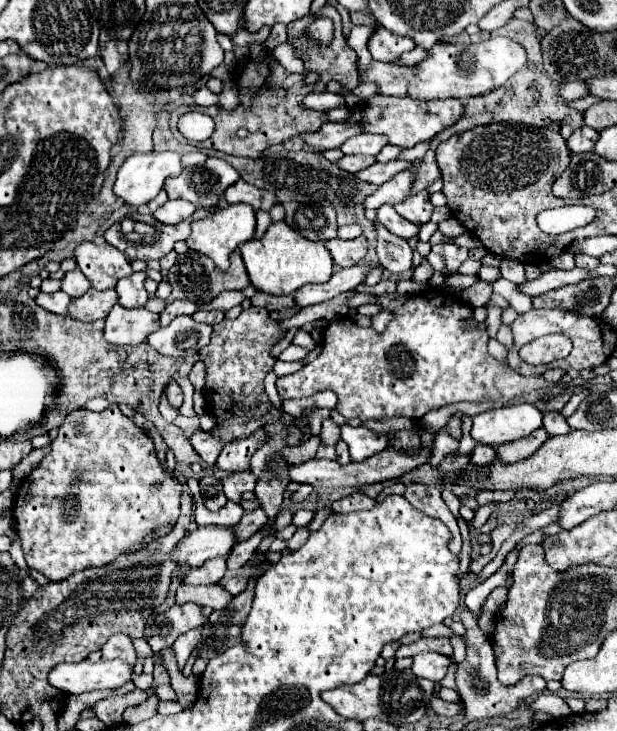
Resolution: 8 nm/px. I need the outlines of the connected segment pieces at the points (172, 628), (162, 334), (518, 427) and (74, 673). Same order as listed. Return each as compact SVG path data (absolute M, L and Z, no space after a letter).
M187 603L187 605L173 605L171 609L159 613L153 621L151 627L147 627L145 639L151 645L153 653L159 655L163 649L171 647L175 643L175 639L183 633L187 633L189 629L203 625L203 617L201 617L201 607L195 603Z
M187 315L175 317L167 327L157 329L149 335L147 343L161 355L169 357L191 357L211 341L211 327L197 323Z
M531 403L509 405L505 409L491 409L473 417L471 437L483 445L503 445L527 437L541 427L543 413Z
M111 659L111 661L79 661L79 663L59 663L51 673L49 681L53 687L65 693L85 693L95 689L119 689L133 679L133 665Z

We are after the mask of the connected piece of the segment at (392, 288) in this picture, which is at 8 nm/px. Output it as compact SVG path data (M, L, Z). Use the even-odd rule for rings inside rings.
M392 280L380 281L374 286L367 286L365 283L362 283L355 289L355 291L365 291L365 293L369 293L369 291L373 291L375 295L387 295L391 293L395 293L397 288L397 284Z

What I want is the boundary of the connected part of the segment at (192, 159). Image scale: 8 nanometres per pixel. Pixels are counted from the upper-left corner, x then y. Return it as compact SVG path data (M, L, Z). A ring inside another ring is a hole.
M193 151L186 153L182 156L181 162L183 163L183 168L188 166L199 166L203 165L208 157L204 155L201 151Z

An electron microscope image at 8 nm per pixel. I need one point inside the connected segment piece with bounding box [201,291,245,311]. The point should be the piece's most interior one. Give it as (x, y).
(223, 301)

